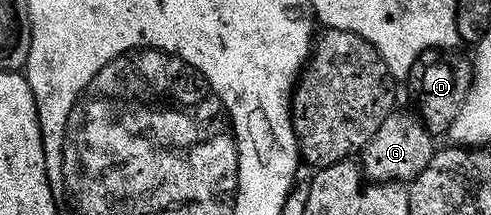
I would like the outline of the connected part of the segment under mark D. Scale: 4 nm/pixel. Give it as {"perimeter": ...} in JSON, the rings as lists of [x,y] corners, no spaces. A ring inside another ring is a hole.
{"perimeter":[[[435,48],[426,50],[412,64],[408,85],[410,85],[410,98],[414,101],[413,109],[416,111],[428,132],[435,136],[449,135],[452,120],[460,112],[460,104],[470,91],[474,79],[474,68],[469,57],[462,54],[453,54],[450,48]]]}

